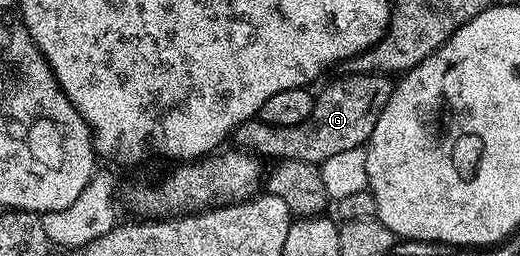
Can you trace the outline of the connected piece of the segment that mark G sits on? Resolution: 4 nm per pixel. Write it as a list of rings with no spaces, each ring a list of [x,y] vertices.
[[[345,73],[342,79],[337,79],[330,87],[323,88],[321,95],[319,91],[313,100],[311,113],[299,125],[276,127],[274,123],[264,123],[260,117],[254,117],[233,130],[232,146],[265,161],[294,159],[323,164],[327,157],[335,157],[335,153],[364,147],[369,142],[375,129],[375,121],[379,121],[379,113],[383,113],[394,86],[394,80],[388,75]]]

